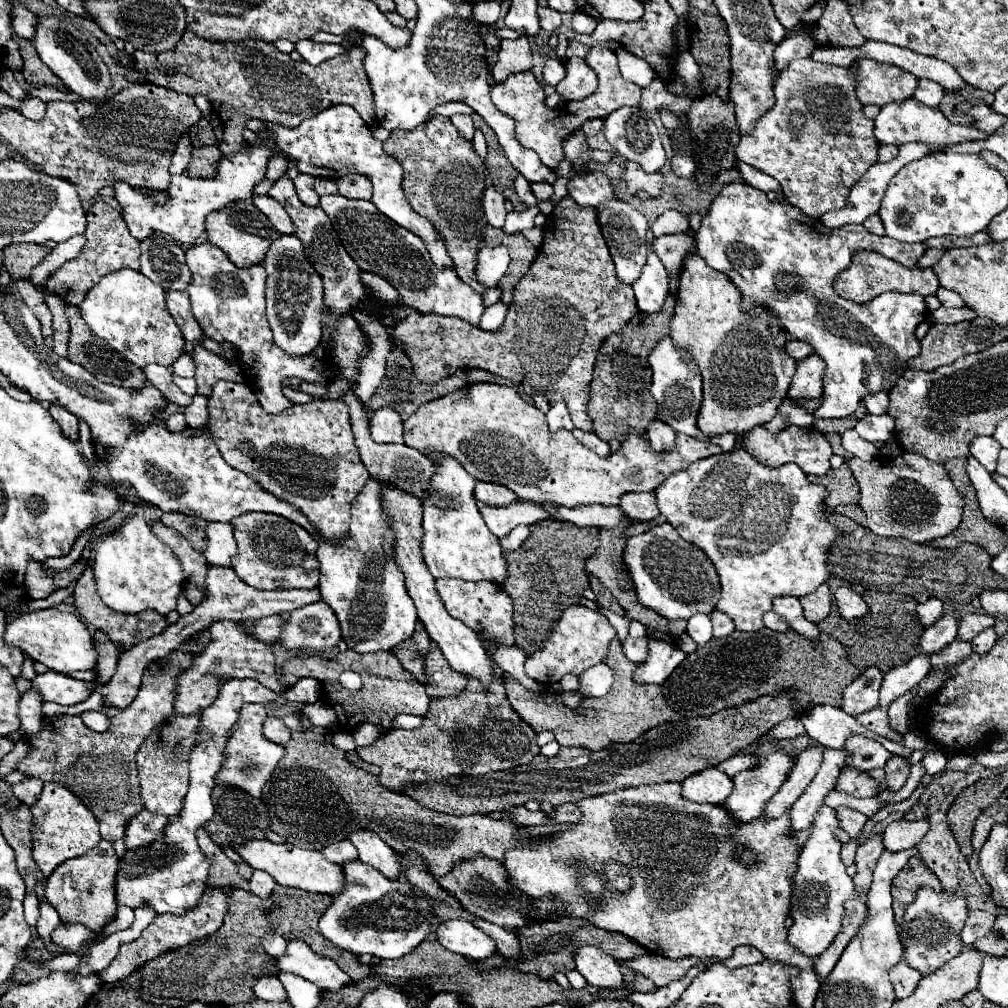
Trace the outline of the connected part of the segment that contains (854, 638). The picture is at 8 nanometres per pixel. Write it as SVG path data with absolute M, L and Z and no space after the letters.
M865 590L863 600L869 606L869 614L865 614L859 620L845 622L843 618L837 620L837 608L833 606L831 614L817 624L819 630L827 632L833 638L837 638L839 642L843 642L847 646L849 660L861 672L867 670L869 666L875 666L885 674L891 668L907 664L913 656L917 656L919 654L919 640L925 630L925 628L921 628L923 624L915 612L917 600L909 598L909 596L905 598L901 594L881 594L881 592L873 592L873 590Z

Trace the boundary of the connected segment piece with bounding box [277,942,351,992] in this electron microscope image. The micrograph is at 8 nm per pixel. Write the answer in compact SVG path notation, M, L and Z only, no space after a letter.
M289 942L287 954L283 958L277 958L277 966L281 972L301 976L321 990L329 992L337 992L343 986L351 984L351 978L333 960L313 954L305 942Z

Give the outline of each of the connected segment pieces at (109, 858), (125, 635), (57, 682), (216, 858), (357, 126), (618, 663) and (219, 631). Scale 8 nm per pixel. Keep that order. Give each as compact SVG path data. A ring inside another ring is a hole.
M101 840L99 846L91 848L83 856L65 860L59 864L47 880L45 896L49 904L59 912L61 922L65 926L83 924L91 932L99 932L105 924L109 924L117 912L117 896L115 896L115 876L119 870L119 858L111 842Z
M85 568L81 578L77 580L77 588L75 588L75 606L79 608L79 612L87 618L87 622L91 622L97 630L103 630L115 644L119 650L129 650L131 646L135 646L139 642L141 636L155 636L161 634L169 622L165 616L161 616L155 610L145 610L139 614L123 614L123 612L113 612L97 594L97 584L95 584L95 576L91 568Z
M47 670L47 672L35 676L33 690L39 692L43 696L43 700L47 700L47 702L73 706L73 704L85 702L91 696L93 682L75 680L67 674Z
M199 828L199 832L197 832L197 842L199 842L201 850L211 858L209 884L207 884L209 890L225 890L225 888L245 888L245 890L249 890L247 880L237 870L237 864L227 858L227 854L221 850L221 846L211 842L211 838L207 836L207 832L203 828Z
M345 104L331 106L331 108L315 114L313 118L303 120L293 130L273 126L273 124L267 124L267 128L273 130L273 134L275 134L273 140L277 142L277 148L273 152L293 158L297 162L299 172L303 172L303 174L325 176L325 178L339 178L341 174L349 174L349 172L367 174L369 180L373 182L371 202L377 206L377 210L383 212L393 222L409 228L413 234L421 236L421 240L425 242L437 268L453 266L453 260L449 258L449 254L445 250L445 240L441 240L441 236L439 236L441 232L437 230L437 226L429 218L415 212L411 208L411 204L407 202L403 188L401 188L403 170L401 170L399 162L383 152L381 142L371 136L369 126L361 120L361 116L351 106L345 106Z
M615 638L609 646L609 656L605 662L615 672L615 682L609 694L601 698L585 698L583 704L575 710L567 708L559 694L547 692L547 694L533 694L525 686L521 686L515 678L505 674L505 688L507 698L517 714L533 726L535 732L551 730L555 732L555 738L561 746L583 746L589 750L605 748L609 742L629 742L635 740L641 732L663 724L663 722L681 721L682 715L669 707L663 696L661 684L639 684L633 682L633 674L637 670L637 664L627 660L621 648L621 642Z
M219 620L209 626L209 632L211 632L209 646L193 658L193 664L187 670L183 670L177 676L177 696L173 700L175 714L183 714L183 716L199 714L201 710L211 706L213 700L217 698L219 686L229 678L253 678L275 692L285 690L285 686L277 676L277 666L275 666L271 646L249 636L241 628L241 622Z

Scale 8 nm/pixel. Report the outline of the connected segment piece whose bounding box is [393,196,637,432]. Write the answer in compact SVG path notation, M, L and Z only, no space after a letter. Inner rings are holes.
M565 196L547 216L543 226L543 244L539 254L529 268L531 272L523 276L517 284L513 302L509 304L507 318L497 332L483 332L481 328L449 316L423 314L415 308L407 308L407 318L393 328L393 338L405 346L407 356L413 362L417 378L421 382L433 384L449 376L457 368L483 368L497 376L513 380L525 394L529 394L541 412L547 412L555 402L565 402L575 428L583 432L593 432L593 422L587 414L589 384L595 368L595 356L603 340L611 334L623 330L623 326L635 316L637 304L633 288L621 282L615 274L615 264L611 260L609 246L603 238L597 210L581 208L571 196Z

